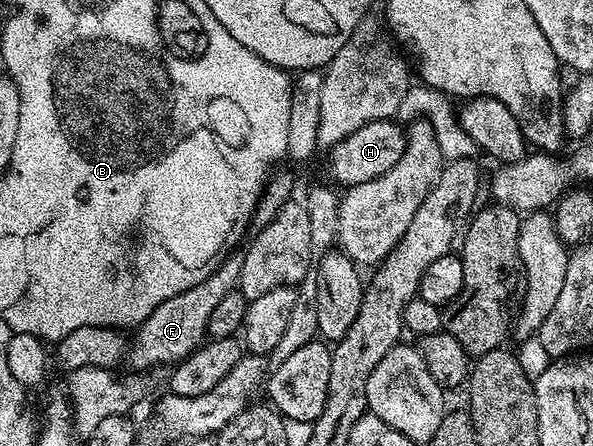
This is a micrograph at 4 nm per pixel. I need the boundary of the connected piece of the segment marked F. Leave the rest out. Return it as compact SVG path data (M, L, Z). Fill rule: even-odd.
M229 252L216 269L206 279L202 279L202 283L158 303L156 310L145 321L139 322L135 330L136 338L133 341L131 338L130 348L126 353L127 364L132 364L129 366L133 370L152 371L155 365L175 366L177 361L183 361L204 344L208 337L210 311L218 307L222 295L233 292L239 286L244 254L235 252Z

